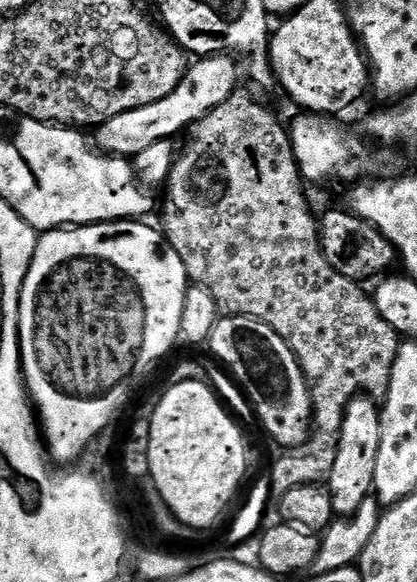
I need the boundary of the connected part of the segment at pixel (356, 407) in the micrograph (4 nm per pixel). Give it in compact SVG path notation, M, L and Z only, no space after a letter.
M362 393L347 403L347 409L343 413L343 425L339 430L337 461L333 461L333 473L325 484L331 493L336 516L355 515L357 509L361 509L361 505L372 498L375 485L373 469L377 469L377 449L381 449L380 414L380 404Z

